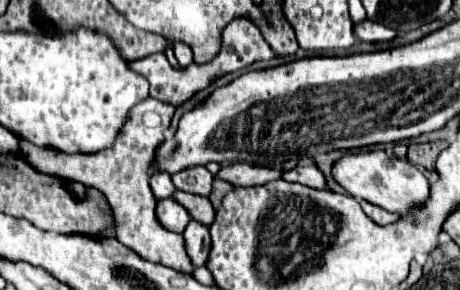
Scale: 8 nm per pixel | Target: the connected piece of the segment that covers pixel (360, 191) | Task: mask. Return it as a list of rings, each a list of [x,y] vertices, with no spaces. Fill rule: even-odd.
[[[384,150],[346,154],[332,164],[332,176],[350,196],[378,204],[400,216],[406,214],[408,208],[428,198],[428,180],[424,178],[424,174],[408,160],[400,160],[396,156],[392,158]]]

